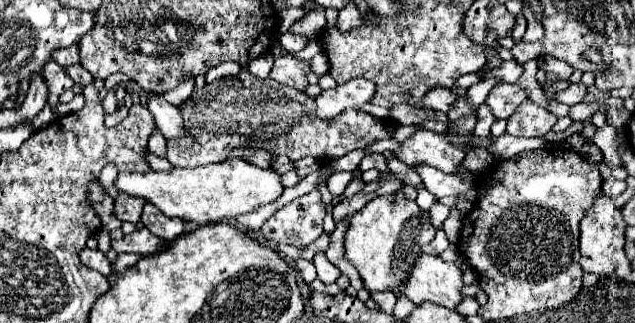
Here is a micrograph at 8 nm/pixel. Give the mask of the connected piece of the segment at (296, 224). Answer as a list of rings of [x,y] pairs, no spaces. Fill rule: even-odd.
[[[319,190],[295,198],[291,204],[273,214],[263,226],[261,234],[267,240],[291,246],[307,246],[323,234],[325,206],[321,204]]]

